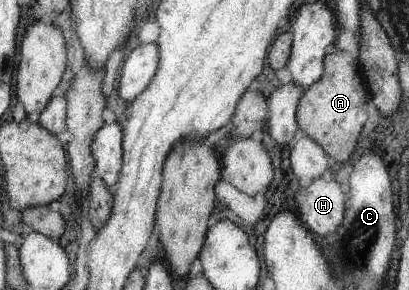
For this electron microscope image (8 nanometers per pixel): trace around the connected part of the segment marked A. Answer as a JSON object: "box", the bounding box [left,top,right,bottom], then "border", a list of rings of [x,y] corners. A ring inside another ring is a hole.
{"box":[297,49,368,161],"border":[[[334,49],[326,55],[325,75],[307,88],[299,102],[297,123],[299,129],[320,145],[336,161],[348,161],[360,138],[362,125],[368,119],[368,89],[358,73],[358,67],[349,52]]]}

